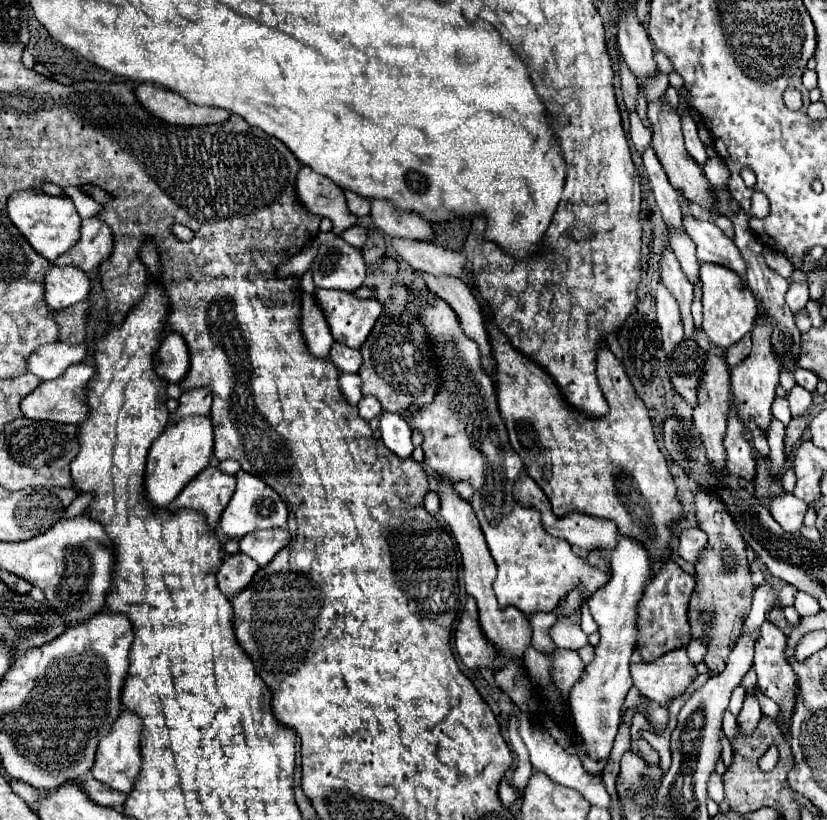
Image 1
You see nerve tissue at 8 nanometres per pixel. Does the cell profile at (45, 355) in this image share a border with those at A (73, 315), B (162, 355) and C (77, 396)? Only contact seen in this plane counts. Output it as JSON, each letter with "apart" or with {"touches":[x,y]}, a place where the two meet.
{"A":{"touches":[68,343]},"B":"apart","C":{"touches":[63,372]}}

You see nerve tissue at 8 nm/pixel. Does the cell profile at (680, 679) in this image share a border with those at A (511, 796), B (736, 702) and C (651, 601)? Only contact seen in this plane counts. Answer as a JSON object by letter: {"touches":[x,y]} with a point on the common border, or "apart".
{"A":"apart","B":"apart","C":{"touches":[663,654]}}

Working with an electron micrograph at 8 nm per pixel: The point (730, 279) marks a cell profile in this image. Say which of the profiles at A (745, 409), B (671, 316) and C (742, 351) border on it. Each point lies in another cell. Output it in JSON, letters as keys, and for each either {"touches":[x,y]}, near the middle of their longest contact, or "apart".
{"A":{"touches":[754,321]},"B":"apart","C":{"touches":[737,341]}}

